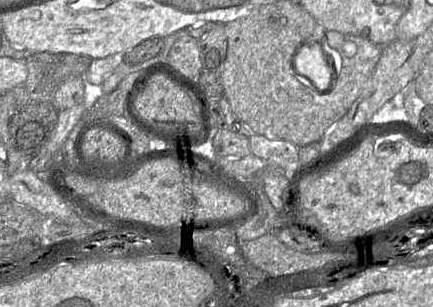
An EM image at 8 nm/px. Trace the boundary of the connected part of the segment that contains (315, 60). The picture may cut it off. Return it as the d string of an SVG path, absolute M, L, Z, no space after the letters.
M303 43L293 56L293 67L315 90L326 92L331 85L332 66L328 63L329 56L322 50L320 43Z

